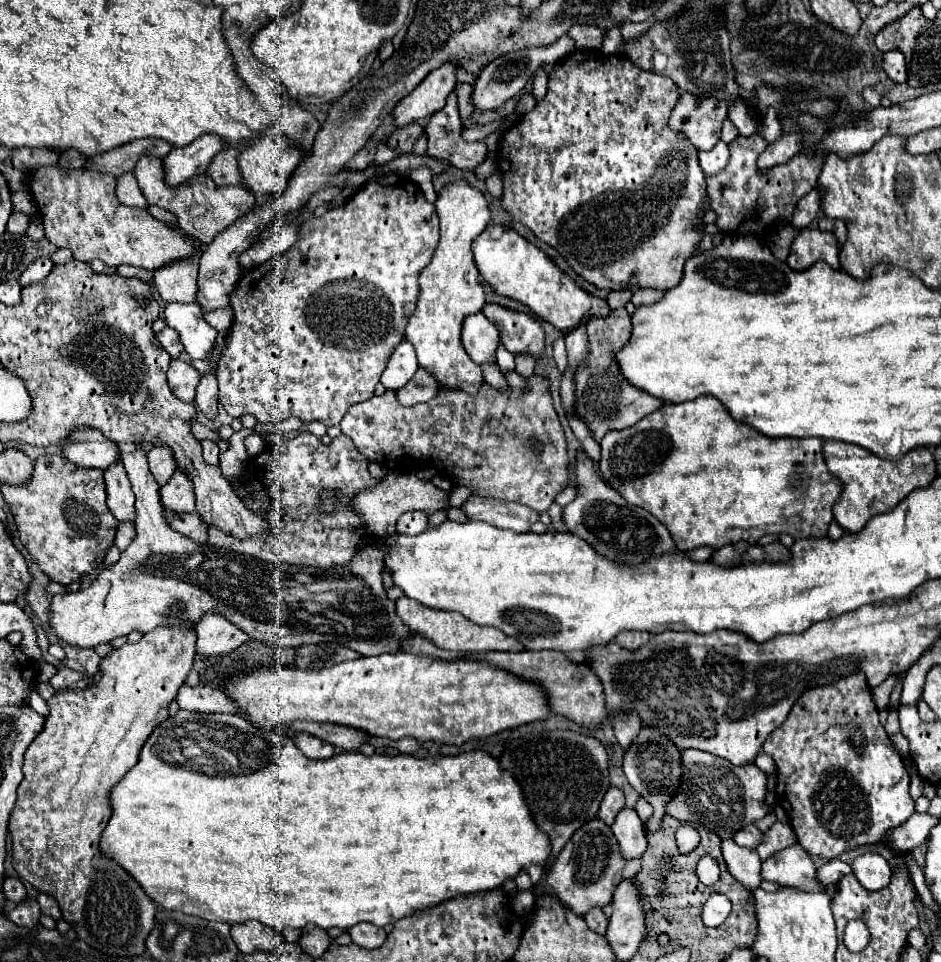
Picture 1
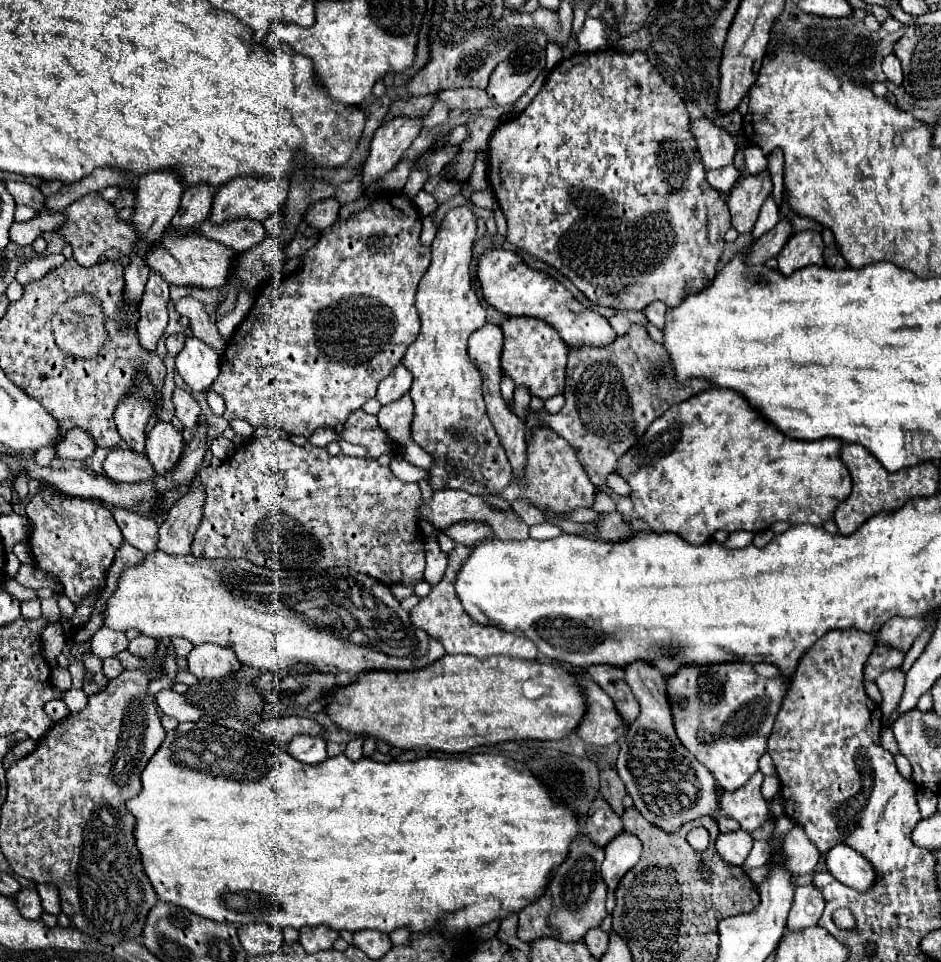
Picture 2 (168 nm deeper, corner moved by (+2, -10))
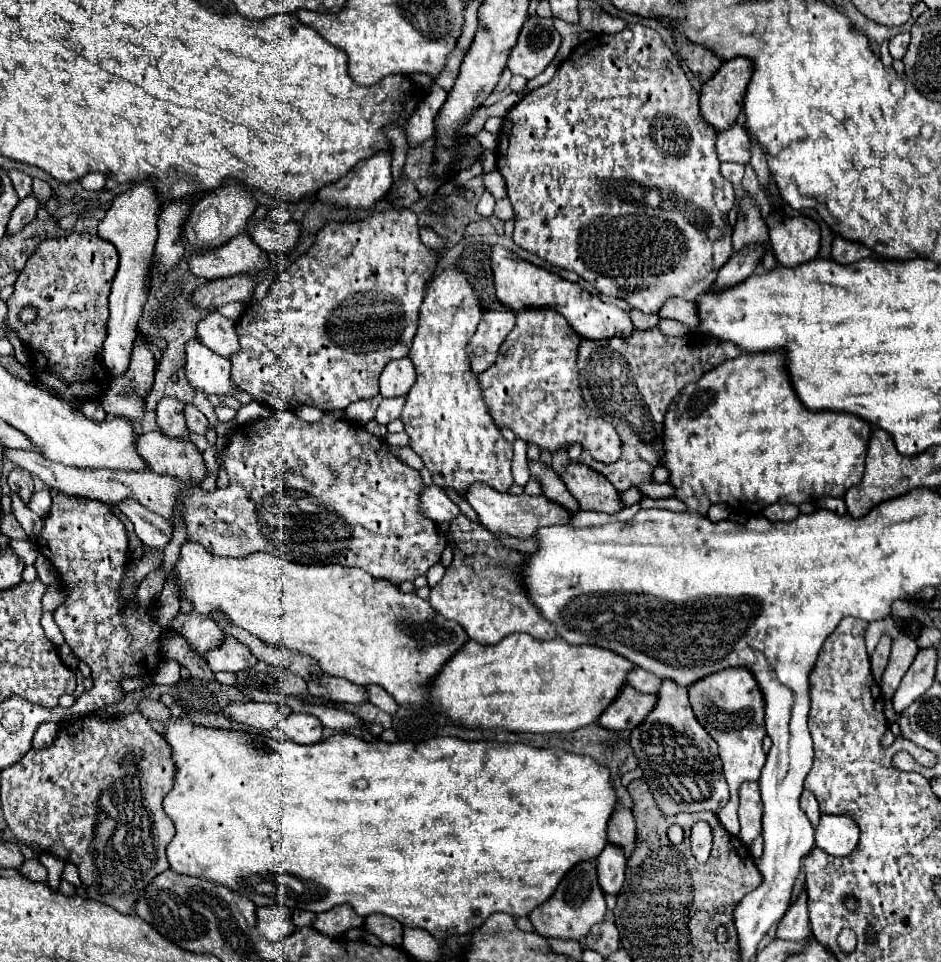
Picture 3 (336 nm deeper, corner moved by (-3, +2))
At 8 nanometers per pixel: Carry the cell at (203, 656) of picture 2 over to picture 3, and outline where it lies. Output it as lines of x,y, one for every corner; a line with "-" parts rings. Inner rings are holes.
225,634
217,648
205,652
205,660
213,672
241,672
257,664
251,650
231,634

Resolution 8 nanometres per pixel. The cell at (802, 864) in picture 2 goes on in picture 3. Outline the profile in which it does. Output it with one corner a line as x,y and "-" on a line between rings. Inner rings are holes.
803,790
803,794
801,794
801,808
803,808
805,816
811,820
813,828
817,828
817,820
821,818
821,812
819,812
819,804
817,804
815,796
809,790

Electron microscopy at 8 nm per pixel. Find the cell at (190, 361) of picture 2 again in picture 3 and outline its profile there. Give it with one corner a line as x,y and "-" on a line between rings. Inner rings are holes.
199,338
187,342
185,360
185,374
193,388
205,394
231,394
237,390
229,380
229,360
205,348

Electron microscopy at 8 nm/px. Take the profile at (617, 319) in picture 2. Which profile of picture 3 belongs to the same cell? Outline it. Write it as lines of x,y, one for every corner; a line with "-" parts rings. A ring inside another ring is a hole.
631,310
631,322
633,322
635,330
647,330
647,328
657,326
659,314
643,314
639,310

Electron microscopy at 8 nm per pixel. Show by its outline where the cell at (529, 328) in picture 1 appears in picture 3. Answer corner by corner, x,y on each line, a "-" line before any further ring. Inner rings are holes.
525,308
515,312
517,324
511,330
511,334
505,338
505,342
499,348
497,362
493,364
493,372
489,368
479,374
481,388
485,402
489,406
489,412
499,428
511,428
521,440
537,444
541,450
555,452
559,448
569,448
571,444
579,442
585,450
591,452
591,456
599,462
615,462
621,456
621,440
615,432
615,428
589,412
581,398
581,388
577,380
577,346
581,342
581,336
567,324
567,320
557,314
555,310
545,308

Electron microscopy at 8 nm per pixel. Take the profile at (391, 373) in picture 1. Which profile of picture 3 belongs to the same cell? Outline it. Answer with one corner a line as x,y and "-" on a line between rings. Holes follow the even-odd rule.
405,356
401,360
393,360
393,364
385,366
385,372
381,372
381,396
403,396
409,392
409,388
415,384
415,368
413,362

